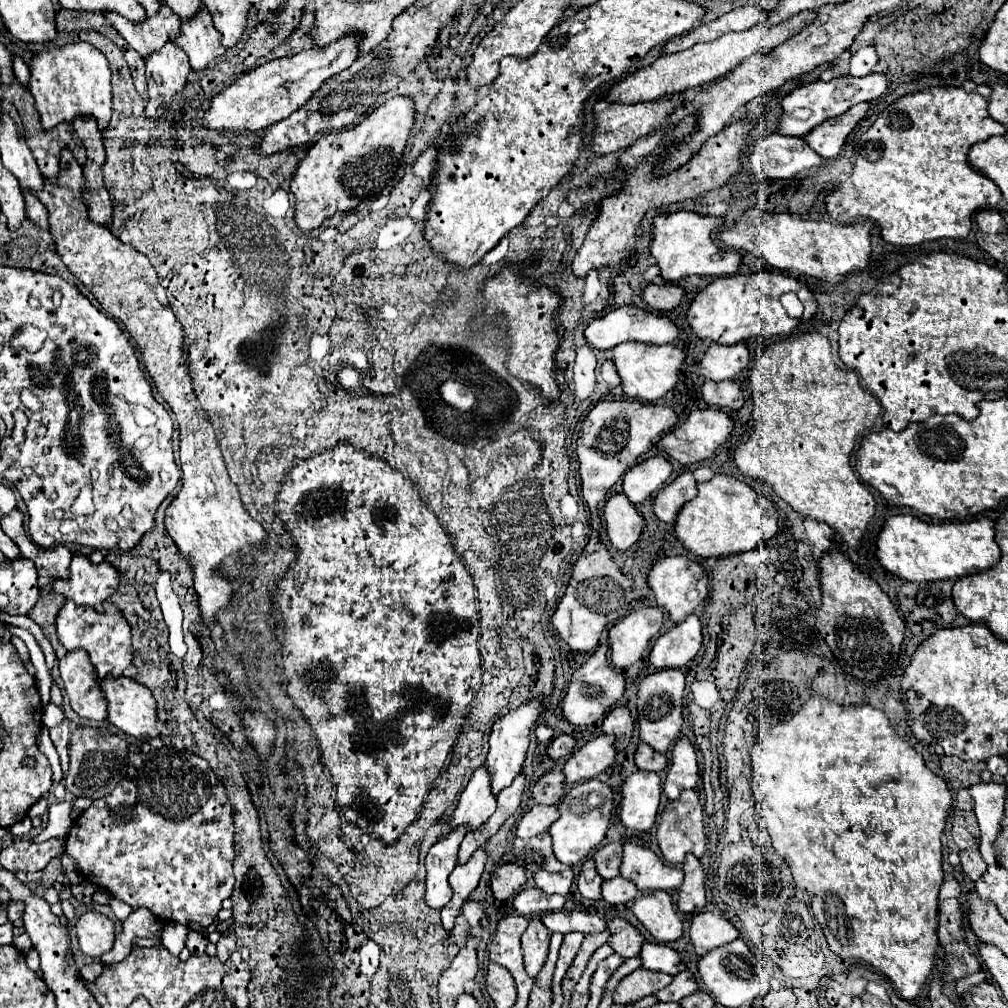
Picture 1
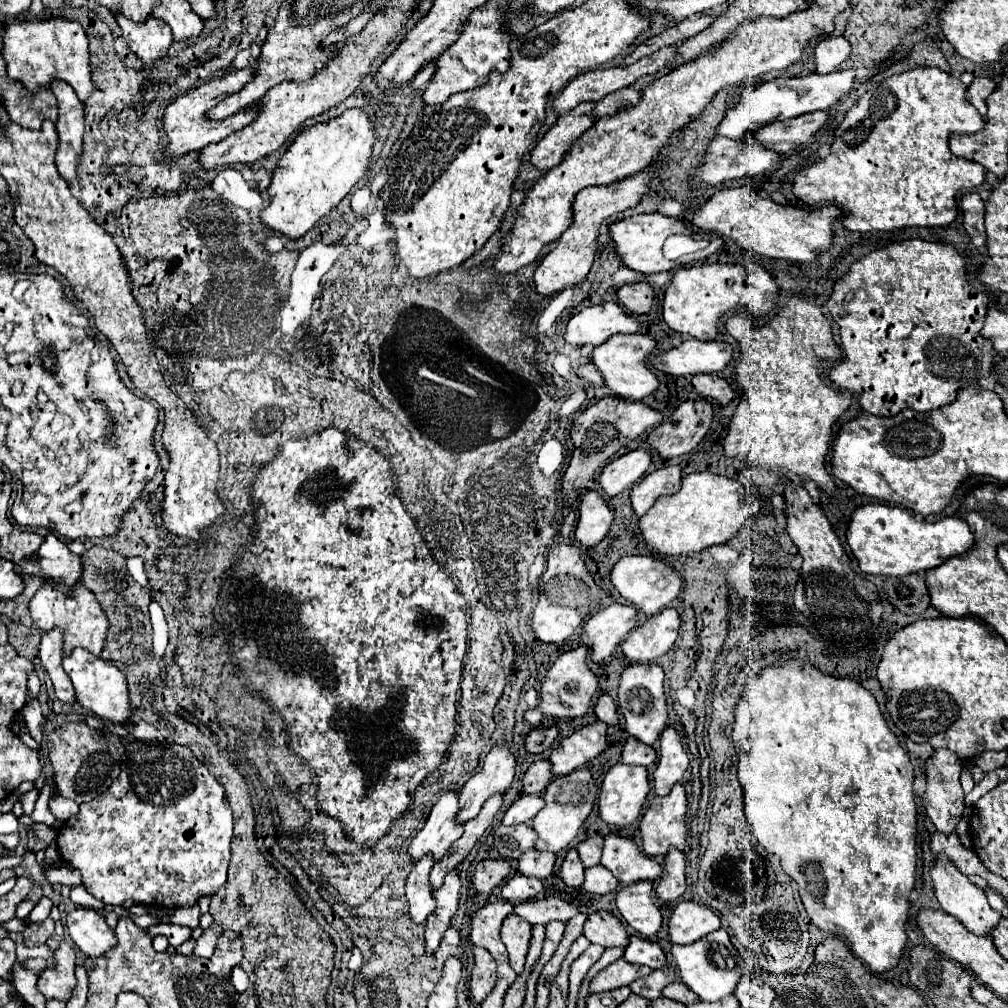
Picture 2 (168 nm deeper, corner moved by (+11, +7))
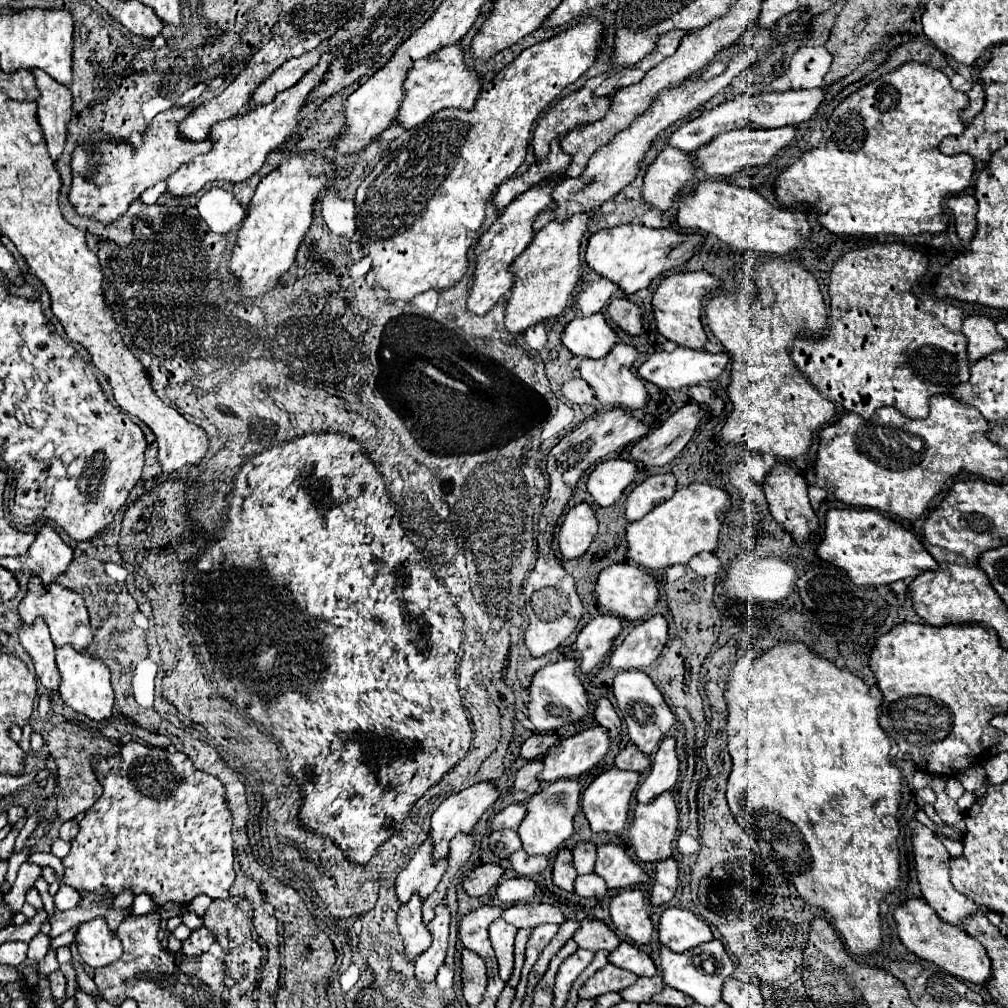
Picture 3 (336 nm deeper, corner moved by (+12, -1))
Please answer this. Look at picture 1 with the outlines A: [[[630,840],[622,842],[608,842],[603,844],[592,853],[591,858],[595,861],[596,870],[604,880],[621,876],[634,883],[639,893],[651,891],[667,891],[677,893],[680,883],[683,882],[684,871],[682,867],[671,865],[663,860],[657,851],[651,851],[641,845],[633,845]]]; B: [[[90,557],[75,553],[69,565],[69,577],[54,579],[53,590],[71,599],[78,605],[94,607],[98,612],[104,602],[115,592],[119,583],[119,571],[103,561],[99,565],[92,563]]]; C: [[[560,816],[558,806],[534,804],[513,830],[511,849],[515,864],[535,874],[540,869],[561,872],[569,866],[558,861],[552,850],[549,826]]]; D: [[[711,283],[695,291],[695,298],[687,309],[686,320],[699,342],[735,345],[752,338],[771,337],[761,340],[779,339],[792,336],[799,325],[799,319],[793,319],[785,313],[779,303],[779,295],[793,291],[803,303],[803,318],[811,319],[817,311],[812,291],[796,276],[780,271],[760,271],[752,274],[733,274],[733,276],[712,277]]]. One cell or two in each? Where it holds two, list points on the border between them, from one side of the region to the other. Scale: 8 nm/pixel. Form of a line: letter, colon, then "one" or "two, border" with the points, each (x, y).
A: two, border (623, 843), (621, 859), (619, 875)
B: one
C: two, border (547, 831), (545, 830), (528, 838), (513, 836)
D: one

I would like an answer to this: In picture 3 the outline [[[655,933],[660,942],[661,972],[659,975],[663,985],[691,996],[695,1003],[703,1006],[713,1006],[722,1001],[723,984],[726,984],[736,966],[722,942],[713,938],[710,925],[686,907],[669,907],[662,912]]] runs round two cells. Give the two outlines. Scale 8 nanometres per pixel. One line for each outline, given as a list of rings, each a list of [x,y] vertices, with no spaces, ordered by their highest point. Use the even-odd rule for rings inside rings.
[[[669,907],[659,918],[658,935],[660,945],[683,953],[713,938],[712,928],[686,907]]]
[[[711,939],[709,942],[691,948],[691,950],[677,953],[669,950],[667,946],[660,945],[661,972],[659,975],[661,975],[663,985],[691,996],[695,1003],[703,1004],[703,1006],[718,1004],[719,1001],[722,1001],[723,984],[726,984],[736,968],[732,958],[723,946],[720,940]]]

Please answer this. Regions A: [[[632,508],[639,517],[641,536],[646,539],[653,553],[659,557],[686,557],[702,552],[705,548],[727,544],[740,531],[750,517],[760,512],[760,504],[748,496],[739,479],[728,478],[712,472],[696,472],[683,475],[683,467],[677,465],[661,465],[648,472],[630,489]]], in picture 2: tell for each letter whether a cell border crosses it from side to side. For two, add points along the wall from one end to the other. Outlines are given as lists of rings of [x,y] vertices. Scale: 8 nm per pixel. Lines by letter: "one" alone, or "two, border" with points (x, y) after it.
A: two, border (683, 475), (677, 491), (662, 495), (652, 507), (639, 517)

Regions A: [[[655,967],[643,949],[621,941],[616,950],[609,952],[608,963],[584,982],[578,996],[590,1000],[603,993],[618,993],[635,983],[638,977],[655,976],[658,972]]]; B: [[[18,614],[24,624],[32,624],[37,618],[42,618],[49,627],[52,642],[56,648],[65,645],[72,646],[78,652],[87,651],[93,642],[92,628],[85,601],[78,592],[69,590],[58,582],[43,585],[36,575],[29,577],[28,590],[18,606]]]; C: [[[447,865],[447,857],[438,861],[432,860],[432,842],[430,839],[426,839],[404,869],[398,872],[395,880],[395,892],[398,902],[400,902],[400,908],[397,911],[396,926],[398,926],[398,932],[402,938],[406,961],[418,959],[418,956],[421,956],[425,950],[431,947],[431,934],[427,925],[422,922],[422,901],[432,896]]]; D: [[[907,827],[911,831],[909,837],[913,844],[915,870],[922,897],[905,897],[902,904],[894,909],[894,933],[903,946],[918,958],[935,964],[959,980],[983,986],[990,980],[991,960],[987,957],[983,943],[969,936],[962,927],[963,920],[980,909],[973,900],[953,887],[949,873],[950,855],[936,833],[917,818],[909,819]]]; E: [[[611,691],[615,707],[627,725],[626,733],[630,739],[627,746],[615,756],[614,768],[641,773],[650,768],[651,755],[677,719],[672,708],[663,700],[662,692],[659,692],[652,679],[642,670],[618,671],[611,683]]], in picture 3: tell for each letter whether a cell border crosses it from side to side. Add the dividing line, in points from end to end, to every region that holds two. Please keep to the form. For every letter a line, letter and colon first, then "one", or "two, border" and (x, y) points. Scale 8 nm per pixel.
A: two, border (608, 963), (610, 962), (622, 969), (631, 971), (637, 977)
B: one
C: two, border (422, 900), (415, 893), (405, 903), (400, 905)
D: two, border (922, 897), (948, 923), (961, 925)
E: two, border (630, 741), (640, 750), (650, 756)

